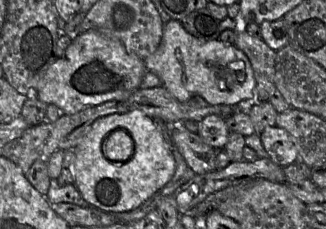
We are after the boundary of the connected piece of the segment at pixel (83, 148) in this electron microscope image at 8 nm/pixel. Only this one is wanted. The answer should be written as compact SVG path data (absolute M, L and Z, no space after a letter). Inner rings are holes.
M140 110L97 119L74 148L74 154L75 187L90 206L110 213L128 212L141 206L170 182L176 168L165 124ZM116 130L126 130L134 141L134 153L128 161L112 162L103 154L103 141Z

